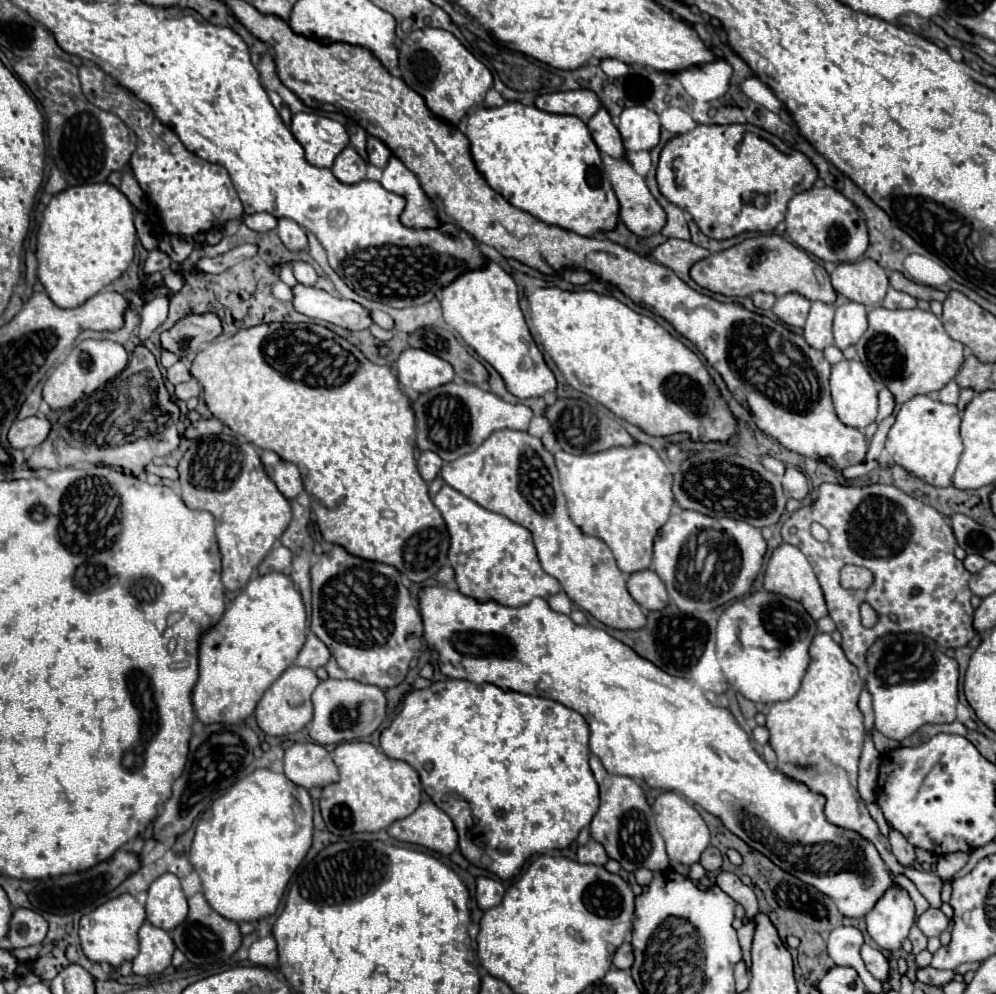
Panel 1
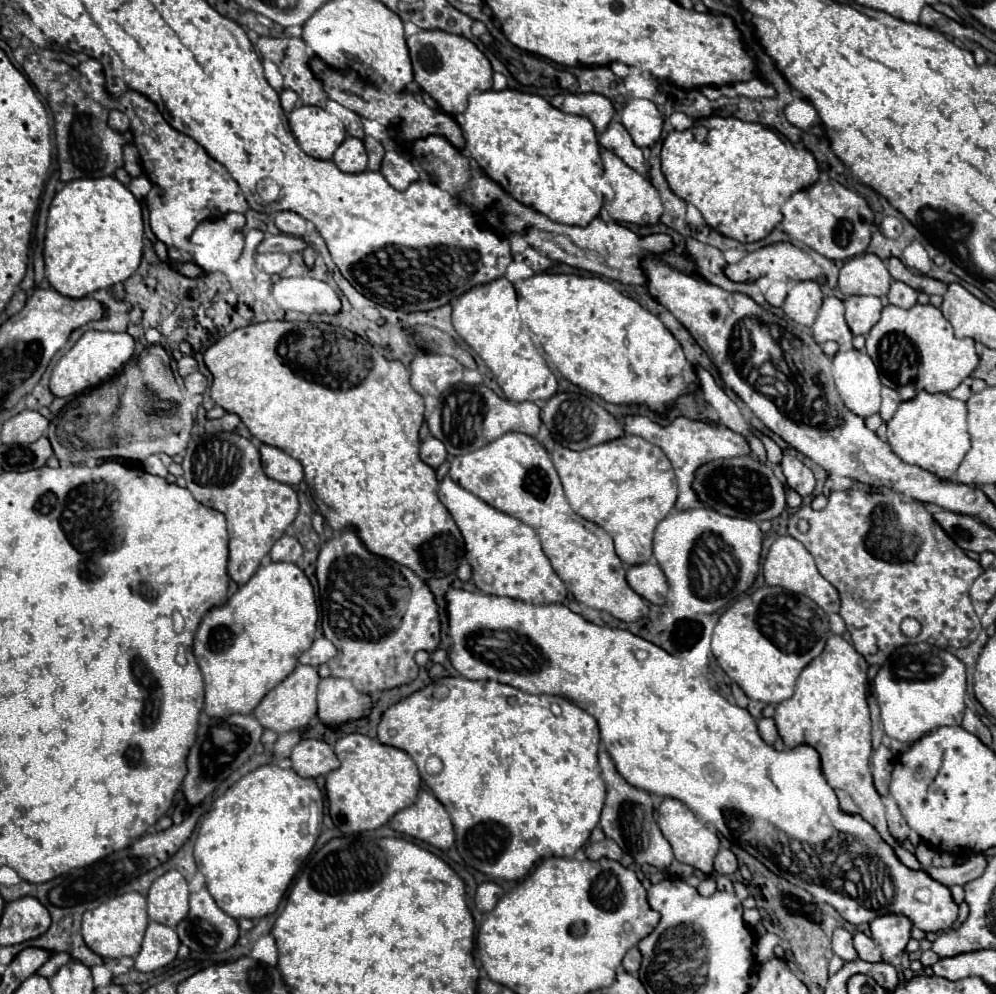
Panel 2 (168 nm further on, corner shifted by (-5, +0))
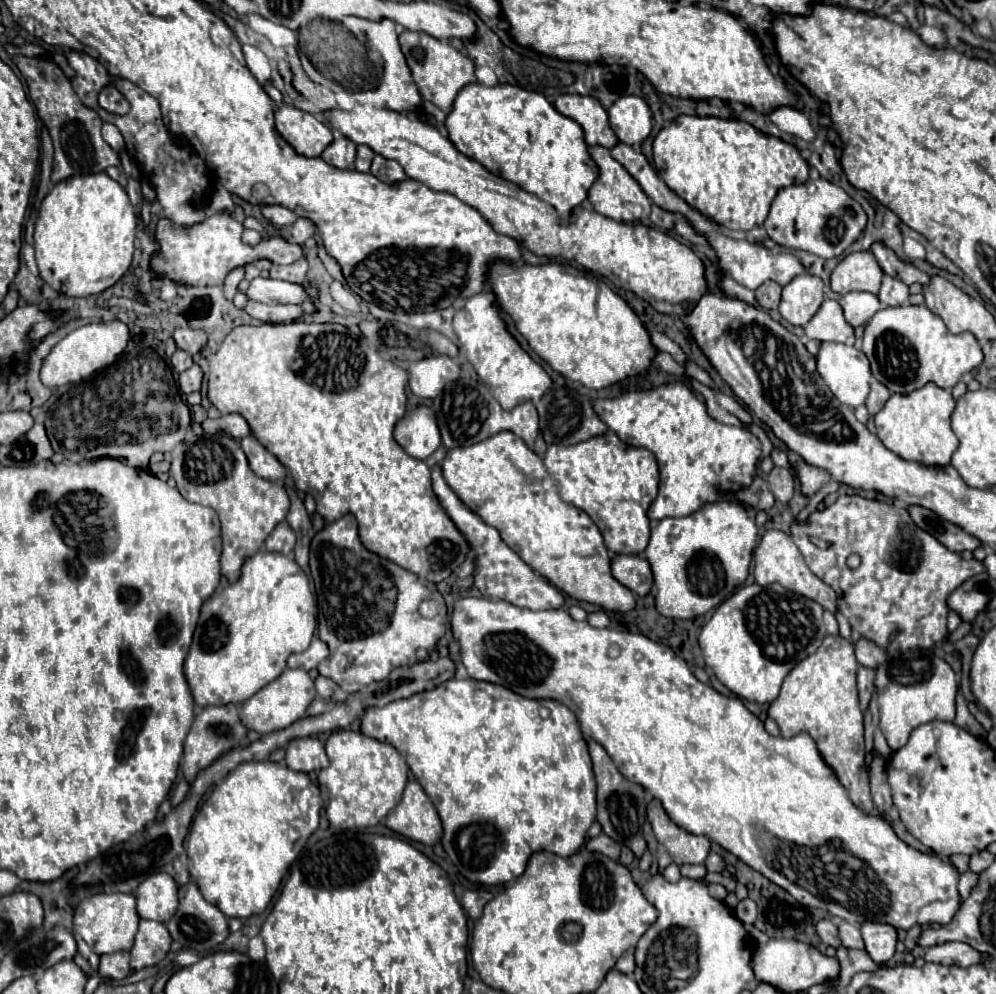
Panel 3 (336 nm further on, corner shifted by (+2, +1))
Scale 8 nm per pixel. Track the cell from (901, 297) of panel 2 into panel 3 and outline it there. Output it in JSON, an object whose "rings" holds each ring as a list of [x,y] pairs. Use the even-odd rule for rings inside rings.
{"rings":[[[883,277],[881,291],[879,291],[879,301],[881,307],[897,307],[897,305],[907,305],[909,301],[909,287],[893,277]]]}

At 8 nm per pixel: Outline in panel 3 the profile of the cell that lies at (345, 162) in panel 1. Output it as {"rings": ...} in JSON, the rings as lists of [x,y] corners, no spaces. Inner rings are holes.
{"rings":[[[333,129],[333,143],[323,151],[323,159],[329,165],[335,165],[337,169],[351,169],[355,163],[355,155],[357,155],[357,145],[353,141],[349,141],[347,137],[343,137],[337,129]]]}

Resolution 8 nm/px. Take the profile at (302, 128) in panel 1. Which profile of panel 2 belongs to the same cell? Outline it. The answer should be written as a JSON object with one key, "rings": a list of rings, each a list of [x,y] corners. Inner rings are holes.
{"rings":[[[296,106],[288,118],[300,148],[314,158],[332,160],[334,150],[348,138],[346,126],[324,108]]]}

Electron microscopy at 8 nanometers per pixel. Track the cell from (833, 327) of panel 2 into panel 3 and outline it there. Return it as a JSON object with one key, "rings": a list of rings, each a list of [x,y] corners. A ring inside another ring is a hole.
{"rings":[[[831,299],[823,301],[819,311],[803,329],[805,329],[805,335],[815,341],[845,343],[845,345],[853,345],[855,341],[853,327],[843,319],[841,305]]]}

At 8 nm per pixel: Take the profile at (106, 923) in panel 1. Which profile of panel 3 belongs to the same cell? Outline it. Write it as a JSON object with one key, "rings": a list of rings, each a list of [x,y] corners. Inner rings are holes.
{"rings":[[[97,893],[89,899],[83,899],[73,915],[73,931],[97,953],[97,955],[107,955],[107,953],[117,953],[117,951],[129,951],[135,933],[139,927],[139,915],[135,907],[135,897],[127,893]]]}

